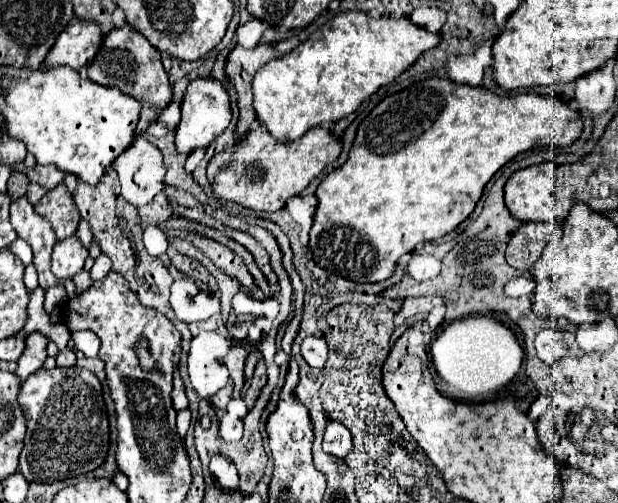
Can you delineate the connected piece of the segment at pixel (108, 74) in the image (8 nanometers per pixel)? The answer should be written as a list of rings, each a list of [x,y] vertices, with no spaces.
[[[125,25],[123,29],[113,29],[111,33],[105,35],[105,45],[101,47],[101,53],[97,53],[93,65],[87,67],[87,77],[93,83],[115,87],[141,101],[143,109],[141,109],[139,123],[145,123],[145,129],[171,103],[171,83],[161,65],[159,51],[153,49],[153,45],[145,43],[145,39],[131,25]]]

